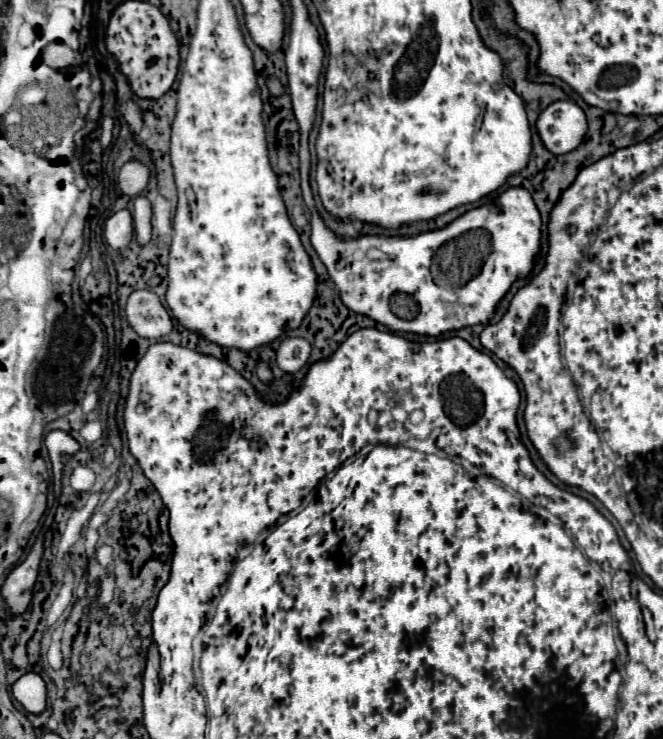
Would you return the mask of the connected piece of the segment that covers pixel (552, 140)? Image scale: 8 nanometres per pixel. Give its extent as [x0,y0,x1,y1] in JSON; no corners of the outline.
[536,100,586,156]

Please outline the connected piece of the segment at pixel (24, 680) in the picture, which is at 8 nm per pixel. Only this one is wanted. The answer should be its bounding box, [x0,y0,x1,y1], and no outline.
[12,672,46,714]

